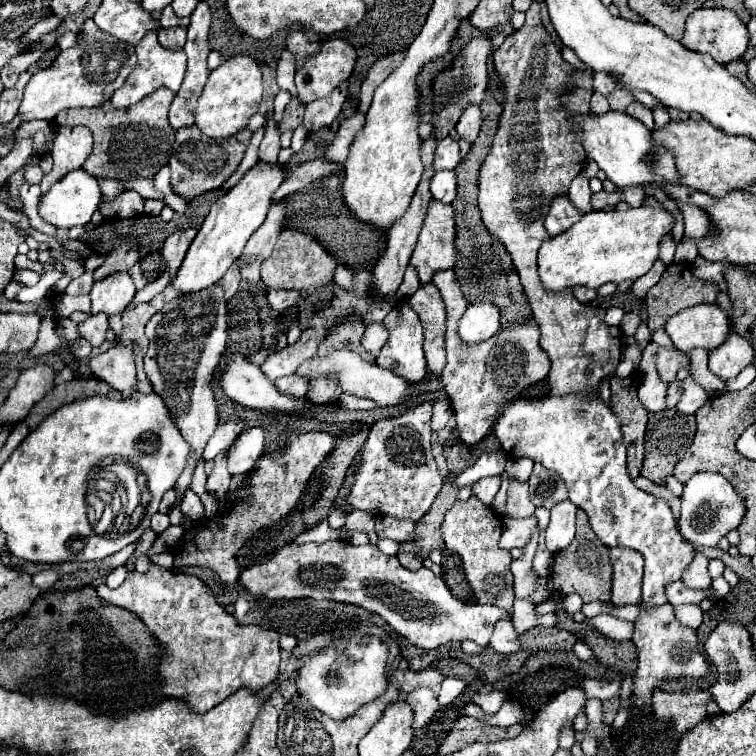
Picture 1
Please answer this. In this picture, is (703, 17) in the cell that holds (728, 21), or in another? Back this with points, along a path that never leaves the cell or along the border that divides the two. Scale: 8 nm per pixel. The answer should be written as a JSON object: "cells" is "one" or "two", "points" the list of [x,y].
{"cells":"one","points":[[716,20]]}

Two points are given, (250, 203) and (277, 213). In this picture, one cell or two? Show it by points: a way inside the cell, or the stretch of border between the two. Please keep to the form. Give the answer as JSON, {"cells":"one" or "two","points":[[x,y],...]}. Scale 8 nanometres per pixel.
{"cells":"two","points":[[238,261],[252,234],[267,220],[272,204],[275,202]]}

